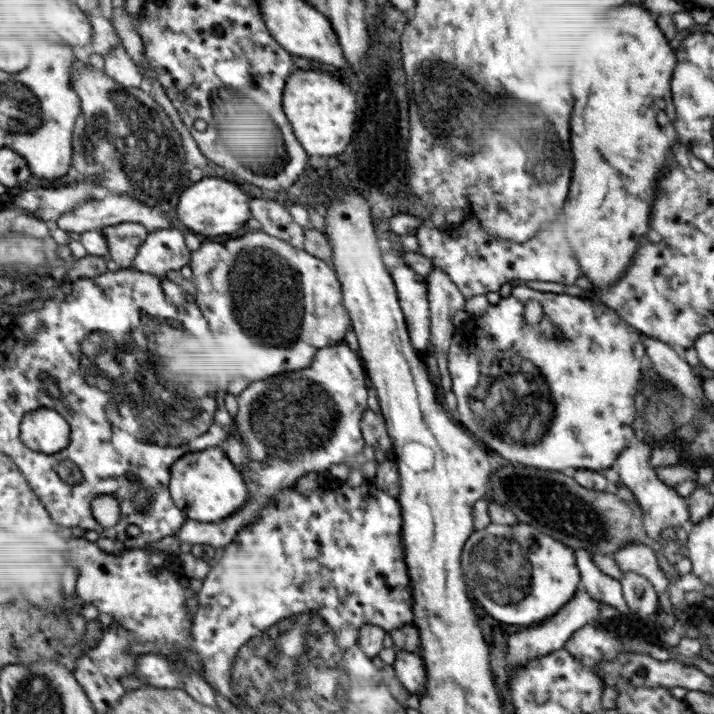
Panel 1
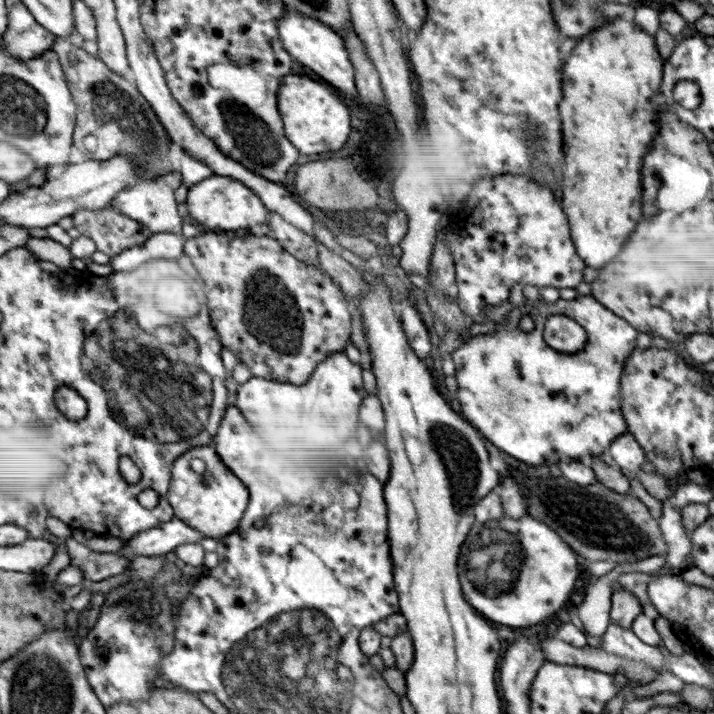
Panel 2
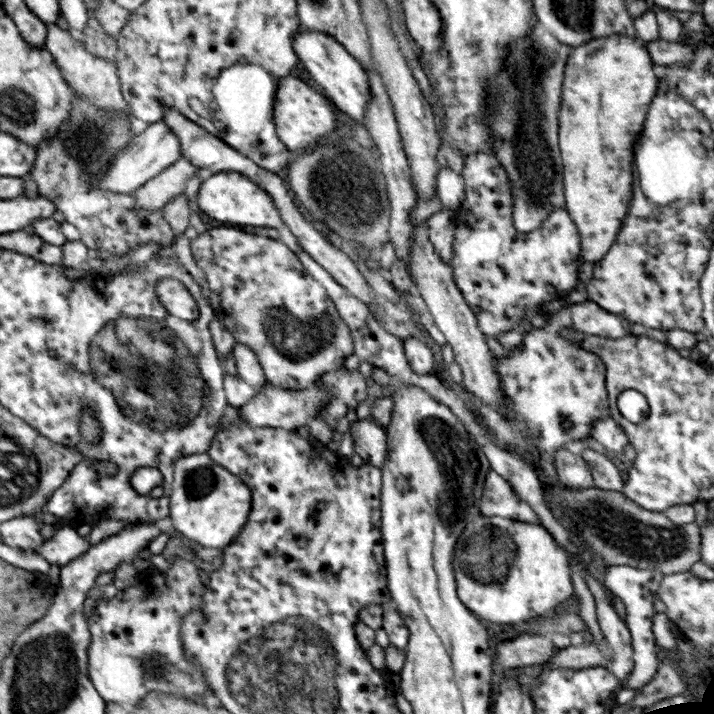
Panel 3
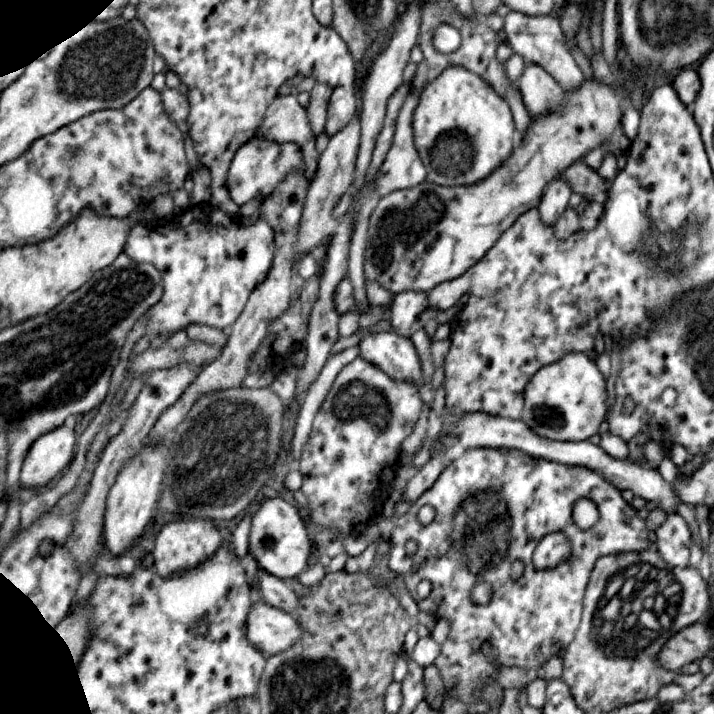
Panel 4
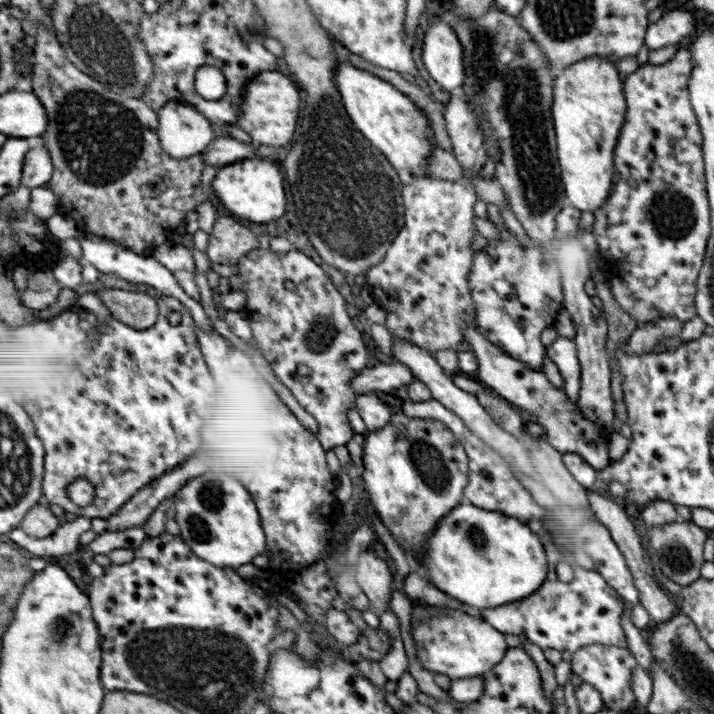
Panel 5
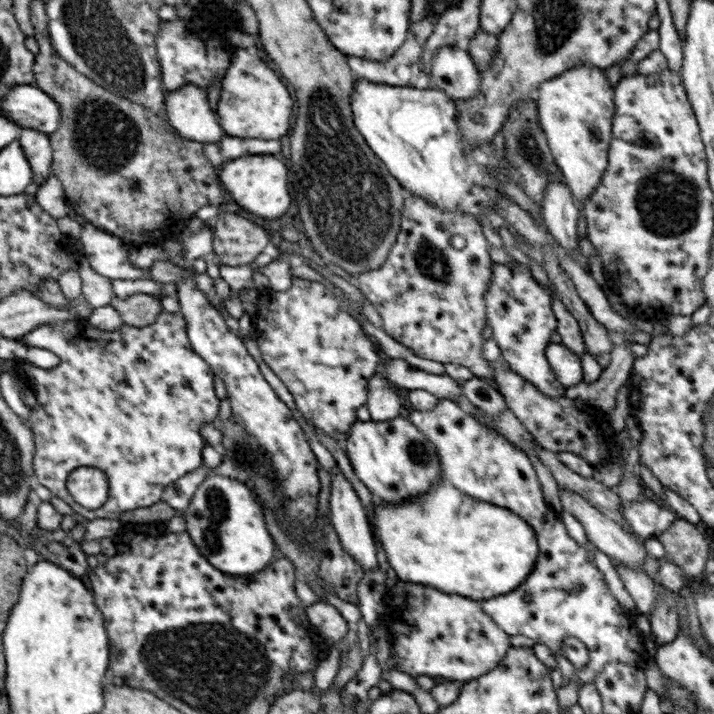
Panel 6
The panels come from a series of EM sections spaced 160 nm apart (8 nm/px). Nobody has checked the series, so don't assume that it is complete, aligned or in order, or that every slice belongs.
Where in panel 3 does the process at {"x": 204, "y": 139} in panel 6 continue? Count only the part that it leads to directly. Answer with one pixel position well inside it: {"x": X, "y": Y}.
{"x": 159, "y": 148}

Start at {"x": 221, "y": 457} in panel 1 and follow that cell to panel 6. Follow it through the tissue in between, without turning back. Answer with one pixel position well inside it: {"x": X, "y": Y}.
{"x": 225, "y": 522}

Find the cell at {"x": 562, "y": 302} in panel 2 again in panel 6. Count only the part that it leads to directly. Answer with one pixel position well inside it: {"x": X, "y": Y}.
{"x": 566, "y": 365}

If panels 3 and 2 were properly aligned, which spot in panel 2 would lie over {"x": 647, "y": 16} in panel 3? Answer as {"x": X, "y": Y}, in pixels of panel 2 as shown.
{"x": 647, "y": 16}

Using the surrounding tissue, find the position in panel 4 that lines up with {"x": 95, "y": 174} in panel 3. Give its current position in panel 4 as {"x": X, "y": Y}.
{"x": 339, "y": 676}

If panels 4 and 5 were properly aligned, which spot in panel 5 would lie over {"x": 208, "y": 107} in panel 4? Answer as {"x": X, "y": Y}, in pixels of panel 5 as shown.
{"x": 648, "y": 361}

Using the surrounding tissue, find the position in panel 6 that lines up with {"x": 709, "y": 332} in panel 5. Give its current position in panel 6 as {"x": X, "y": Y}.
{"x": 709, "y": 332}

